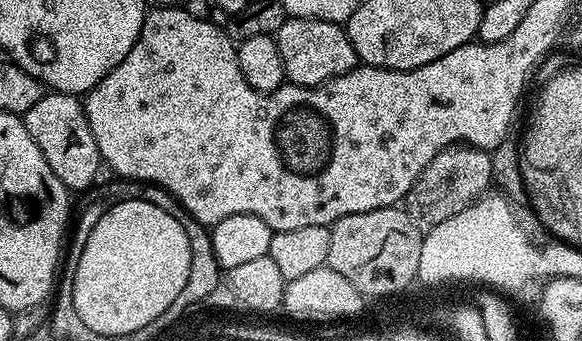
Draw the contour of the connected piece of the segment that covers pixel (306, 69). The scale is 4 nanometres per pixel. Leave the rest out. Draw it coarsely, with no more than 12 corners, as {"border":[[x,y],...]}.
{"border":[[293,16],[275,32],[287,80],[316,88],[359,56],[341,24]]}

